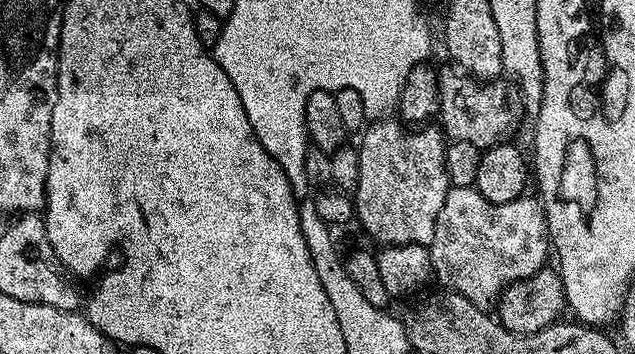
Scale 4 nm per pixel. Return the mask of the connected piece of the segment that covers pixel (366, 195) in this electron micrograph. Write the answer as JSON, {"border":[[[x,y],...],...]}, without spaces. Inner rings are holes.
{"border":[[[385,116],[370,121],[360,135],[361,146],[356,147],[359,184],[355,191],[355,218],[378,244],[429,248],[450,189],[445,163],[447,139],[436,125],[413,128],[408,134],[400,121],[391,119]]]}

